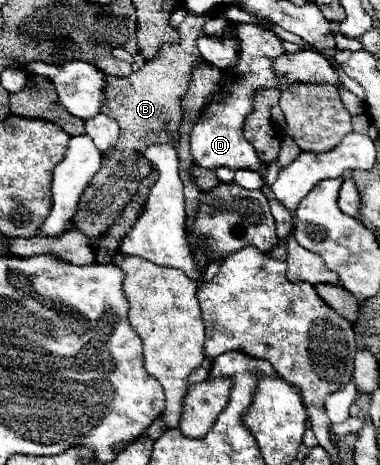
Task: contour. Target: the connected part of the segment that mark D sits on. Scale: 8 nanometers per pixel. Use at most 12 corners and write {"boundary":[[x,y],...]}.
{"boundary":[[238,24],[238,64],[222,72],[190,132],[196,166],[266,164],[242,128],[256,92],[278,88],[284,42],[264,24]]}

